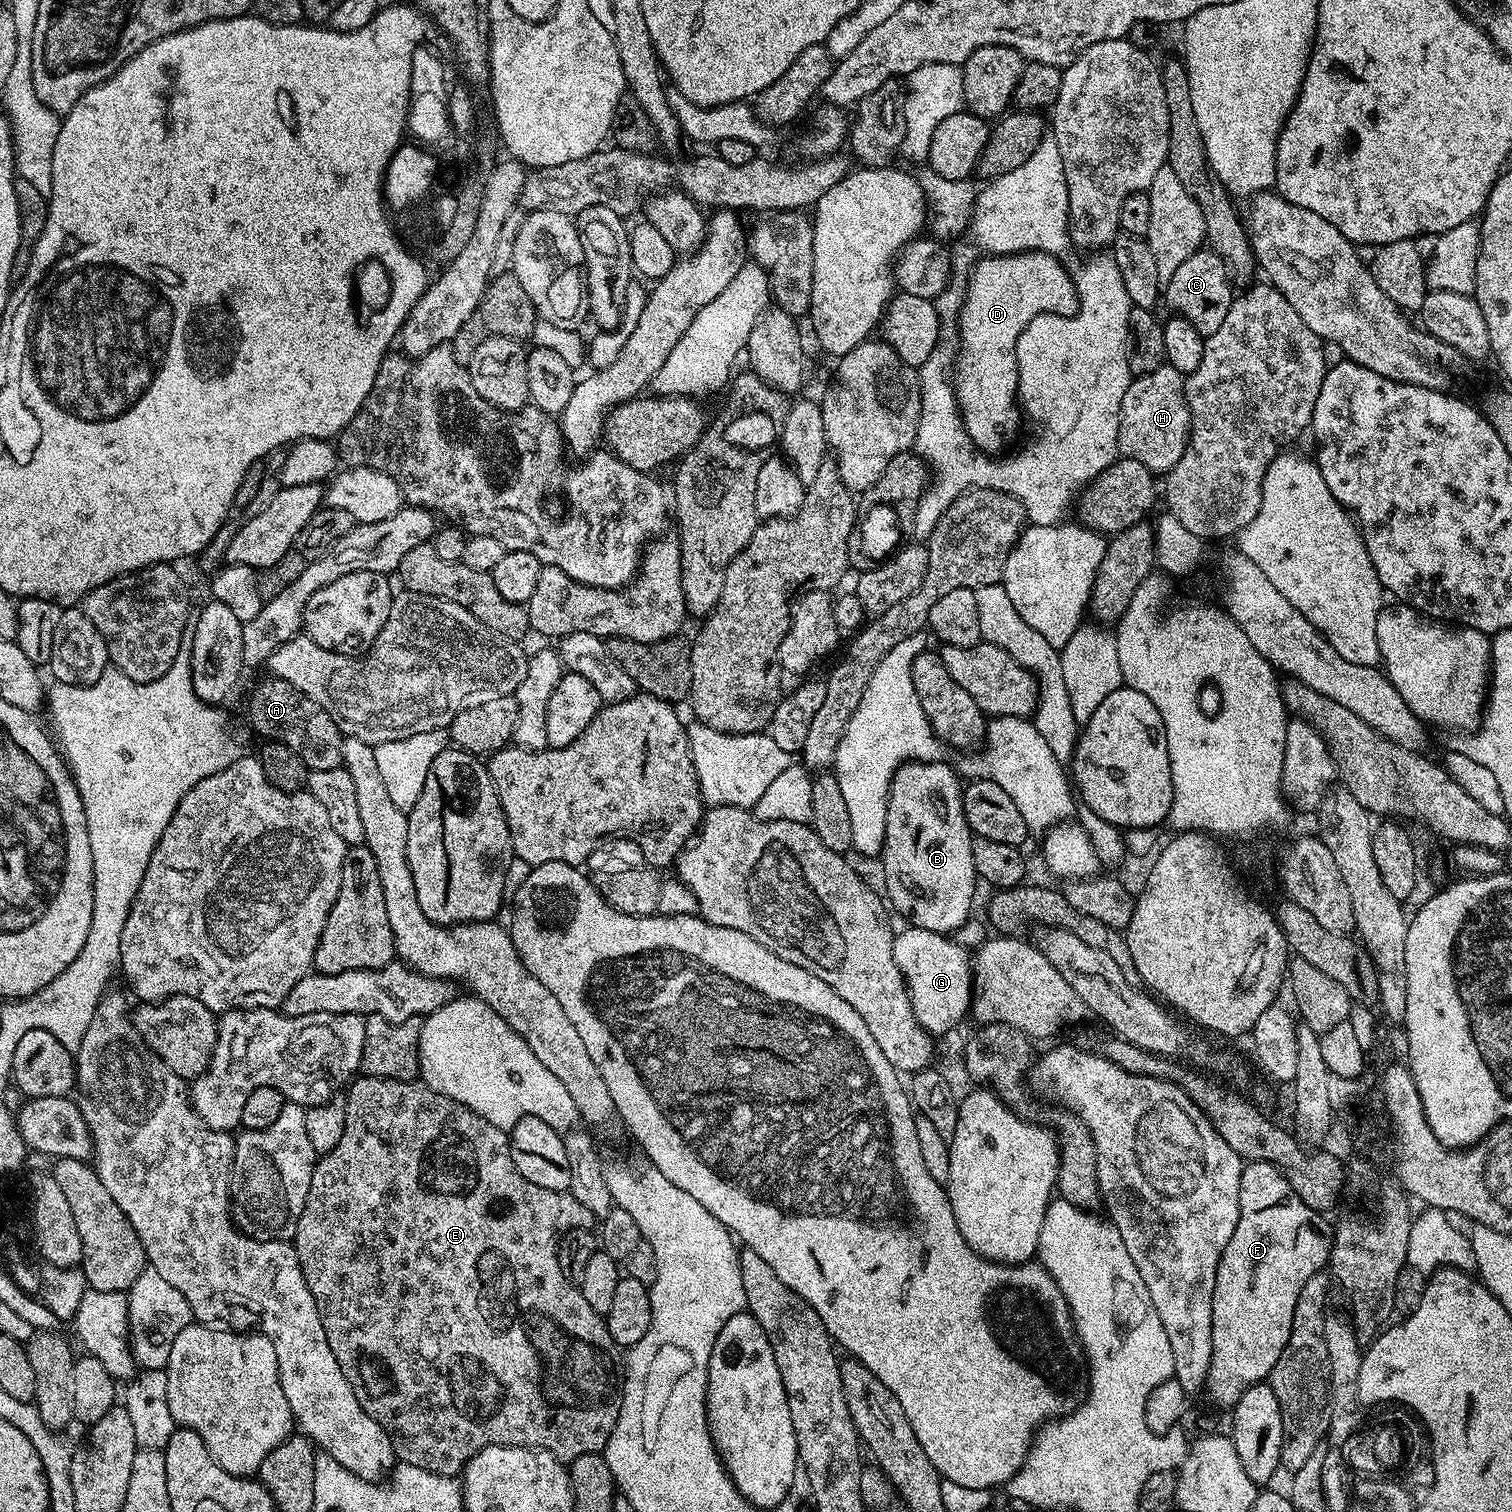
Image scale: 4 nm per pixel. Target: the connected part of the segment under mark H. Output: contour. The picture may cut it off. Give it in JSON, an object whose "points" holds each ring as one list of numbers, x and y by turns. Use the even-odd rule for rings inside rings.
{"points":[[1167,362,1159,364,1154,371,1145,376,1133,379,1131,386,1122,394,1122,406,1118,418,1119,455,1123,458,1134,458,1142,462,1153,474,1166,474,1182,458,1188,445,1188,433,1192,430,1192,415,1184,397,1185,373,1174,370]]}

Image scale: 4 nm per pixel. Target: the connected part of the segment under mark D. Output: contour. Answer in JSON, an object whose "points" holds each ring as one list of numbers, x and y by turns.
{"points":[[1012,250,1009,256,996,256,1000,254,988,254,985,260,980,260,976,264,976,269,972,272,972,277,967,277,964,290,964,302,960,305,960,351,956,357,956,367,954,369,954,387,956,389,956,404,960,407,960,417,966,426,966,434,981,452,996,454,1000,447,1011,438,1016,432,1016,427,1022,421,1022,408,1018,403,1018,393,1020,390,1020,375,1016,369,1016,343,1018,338,1027,328,1027,324,1039,315,1052,313,1055,316,1075,316,1076,314,1076,282,1071,271,1067,272,1054,257,1048,252,1020,252,1024,250]]}

